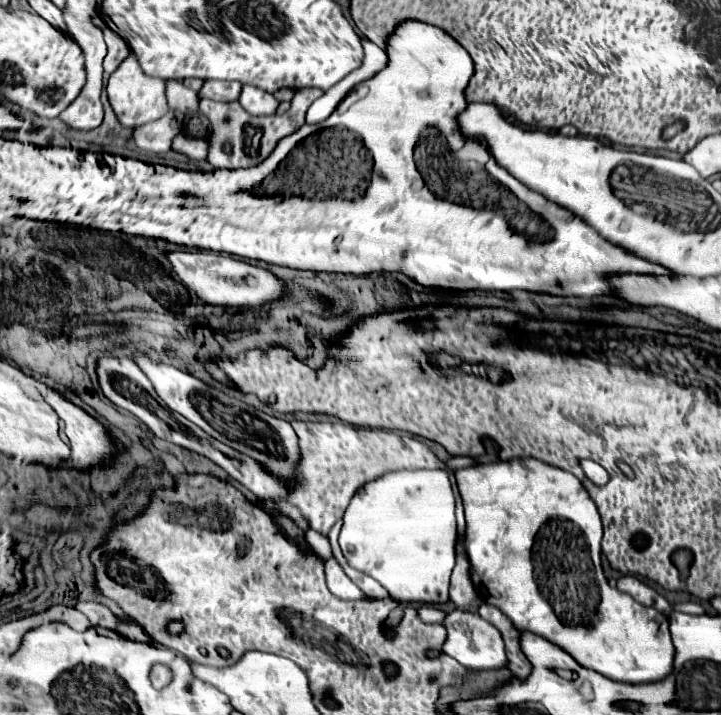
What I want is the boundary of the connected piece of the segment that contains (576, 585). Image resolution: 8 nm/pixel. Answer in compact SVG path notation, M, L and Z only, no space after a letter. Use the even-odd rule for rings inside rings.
M523 458L523 460L509 460L509 462L497 462L497 464L477 464L477 466L461 468L455 472L455 478L457 478L457 490L459 490L461 500L463 500L463 508L465 508L465 520L467 520L465 546L467 546L467 554L471 560L471 582L473 582L475 590L485 598L485 602L497 606L513 622L513 626L519 632L533 632L533 634L539 634L539 636L551 640L553 644L561 646L571 656L581 660L581 664L585 664L585 668L601 672L603 676L607 676L611 680L629 682L629 684L647 684L647 682L659 682L673 672L675 648L673 648L671 634L669 634L669 618L661 612L655 612L655 610L635 602L631 596L627 596L627 594L623 594L617 588L611 588L607 584L607 578L605 578L603 566L601 566L601 538L603 538L601 516L597 512L595 502L591 500L591 496L583 488L583 484L571 472L549 466L549 464L535 460L535 458Z

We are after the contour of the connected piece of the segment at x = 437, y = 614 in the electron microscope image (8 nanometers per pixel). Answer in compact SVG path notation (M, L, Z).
M421 604L419 606L419 618L425 624L441 624L445 620L447 612L443 612L441 608L435 608L433 604Z

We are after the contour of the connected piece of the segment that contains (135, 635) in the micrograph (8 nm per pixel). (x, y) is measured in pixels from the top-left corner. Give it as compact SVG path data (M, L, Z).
M121 622L119 624L119 634L127 636L131 640L141 640L141 642L151 642L151 638L143 632L143 628L139 628L139 624L133 622Z

